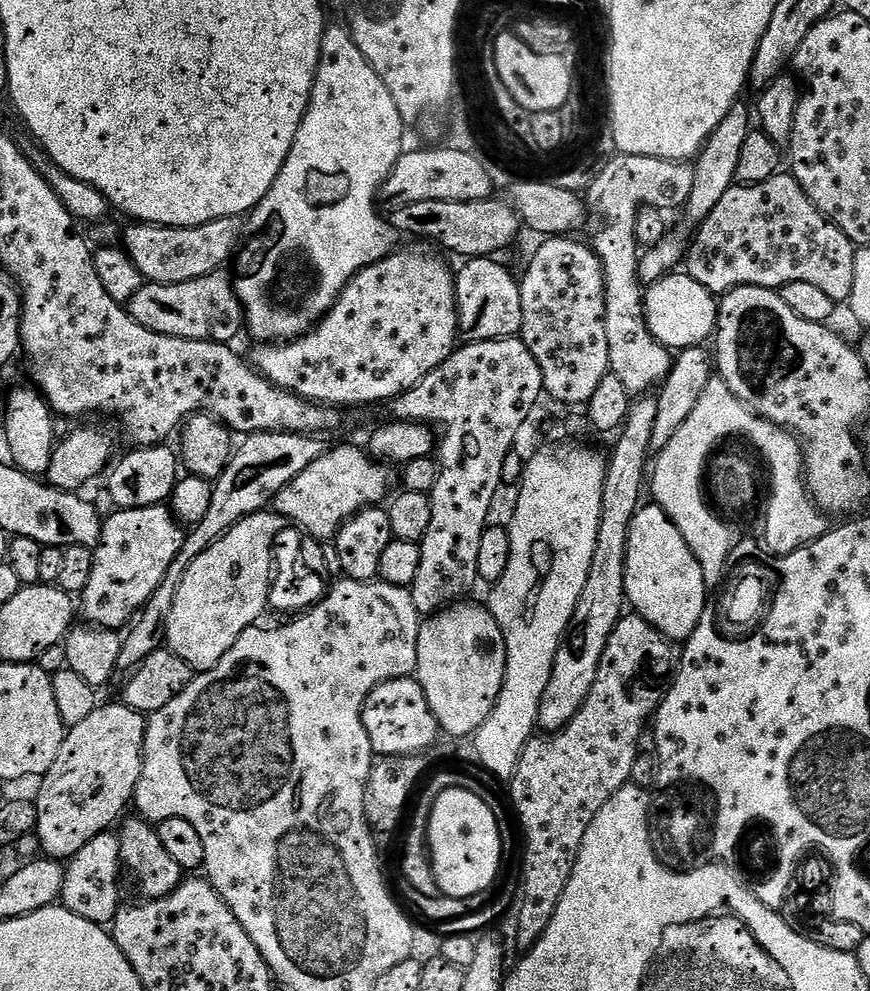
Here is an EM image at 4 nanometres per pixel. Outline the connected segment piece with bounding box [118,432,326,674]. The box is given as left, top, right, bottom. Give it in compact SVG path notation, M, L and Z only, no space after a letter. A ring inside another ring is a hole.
M253 432L241 440L244 441L241 444L239 442L231 454L231 460L225 465L221 475L214 480L210 510L203 515L200 522L187 529L182 550L178 550L178 558L170 562L166 578L158 586L158 590L154 590L152 597L135 617L134 623L127 629L129 632L128 636L126 632L123 637L122 654L118 654L118 669L121 673L131 672L146 658L150 658L150 654L165 647L170 610L174 610L174 594L178 594L178 586L190 562L194 562L198 554L202 554L210 545L218 542L222 534L226 534L238 522L242 522L242 518L265 511L287 484L294 482L294 478L298 478L298 474L302 474L302 470L306 470L310 462L317 460L326 451L323 439L289 432Z

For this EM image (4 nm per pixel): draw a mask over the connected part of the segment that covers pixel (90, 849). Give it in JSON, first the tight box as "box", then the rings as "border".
{"box":[59,831,122,926],"border":[[[111,831],[103,832],[101,836],[95,836],[90,842],[86,842],[86,846],[82,846],[82,850],[78,850],[78,854],[67,861],[59,903],[78,914],[78,918],[86,918],[101,926],[111,925],[122,904],[119,858],[120,842]]]}

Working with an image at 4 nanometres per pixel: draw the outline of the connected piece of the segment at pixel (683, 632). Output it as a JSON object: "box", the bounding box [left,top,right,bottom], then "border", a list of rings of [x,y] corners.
{"box":[624,502,710,642],"border":[[[648,502],[632,515],[628,527],[624,594],[631,611],[657,628],[672,642],[687,642],[694,634],[710,599],[698,558],[686,546],[686,538],[659,504]]]}

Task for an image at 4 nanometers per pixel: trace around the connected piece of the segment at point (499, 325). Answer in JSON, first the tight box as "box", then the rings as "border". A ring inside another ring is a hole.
{"box":[455,256,522,344],"border":[[[478,256],[467,261],[468,264],[461,272],[455,273],[456,277],[456,305],[458,306],[458,336],[464,344],[477,344],[478,342],[486,342],[487,340],[511,340],[519,337],[520,327],[522,326],[522,294],[520,293],[520,282],[517,273],[512,273],[504,264],[499,264],[499,259],[489,258],[486,256]]]}

